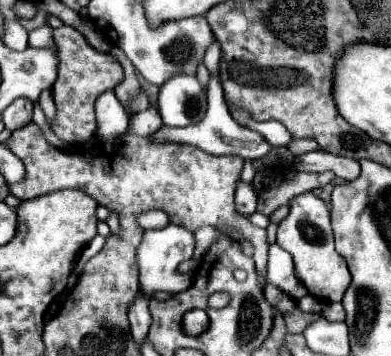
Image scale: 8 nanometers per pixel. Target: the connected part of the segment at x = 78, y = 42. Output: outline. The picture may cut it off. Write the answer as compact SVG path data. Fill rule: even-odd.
M62 25L54 29L52 35L56 47L60 49L60 71L52 87L54 103L56 103L56 117L52 121L52 131L66 145L88 143L98 129L94 103L98 95L102 95L104 91L112 91L116 85L120 85L120 81L124 81L124 71L114 55L90 47L74 27Z

